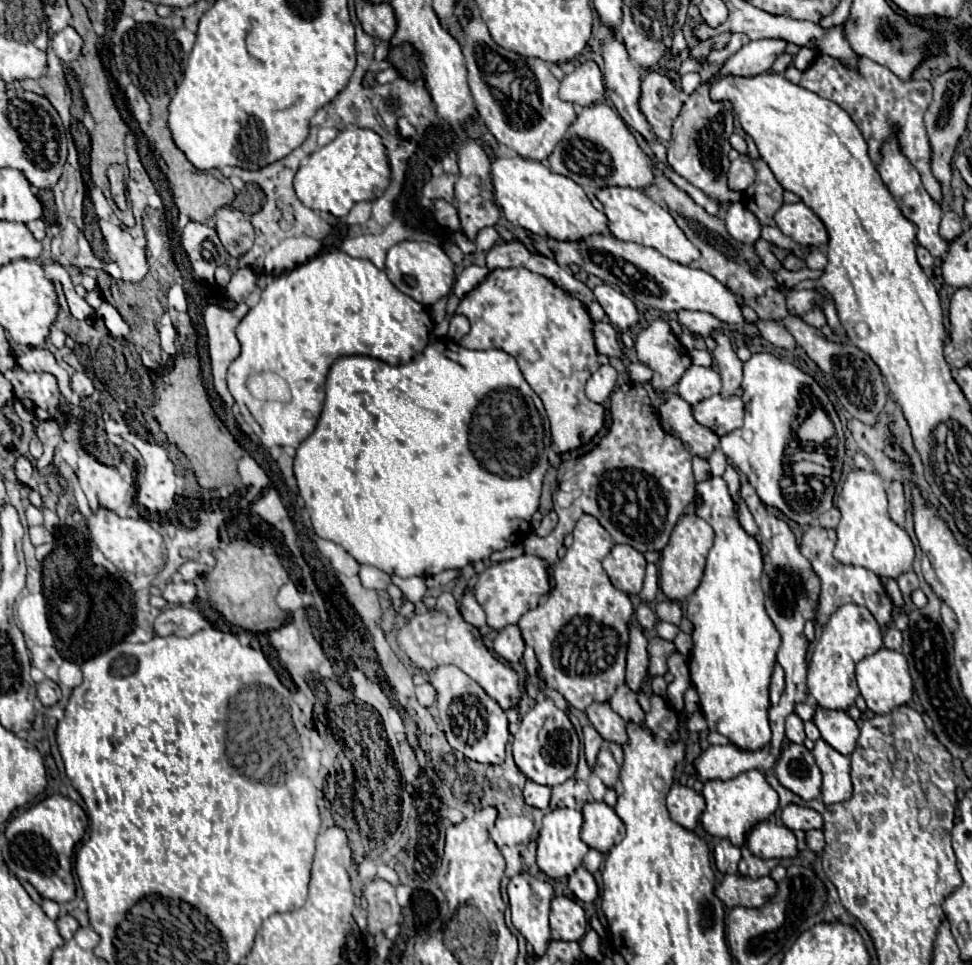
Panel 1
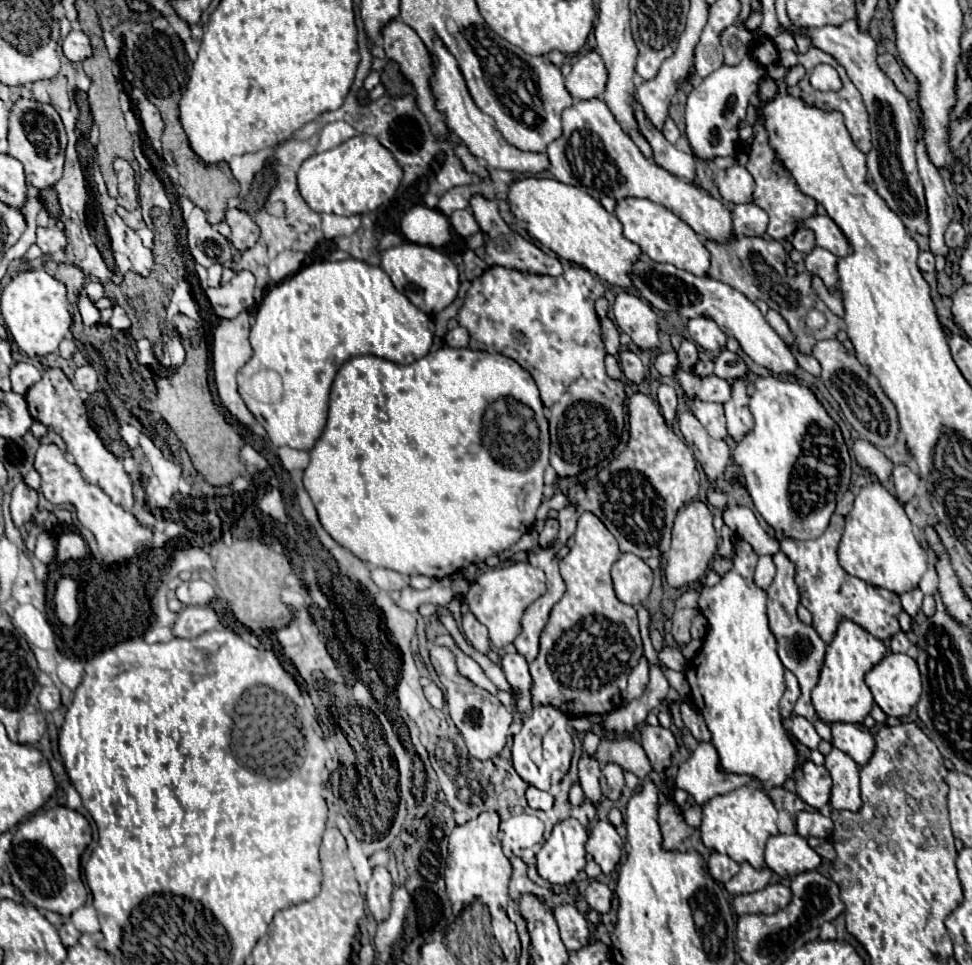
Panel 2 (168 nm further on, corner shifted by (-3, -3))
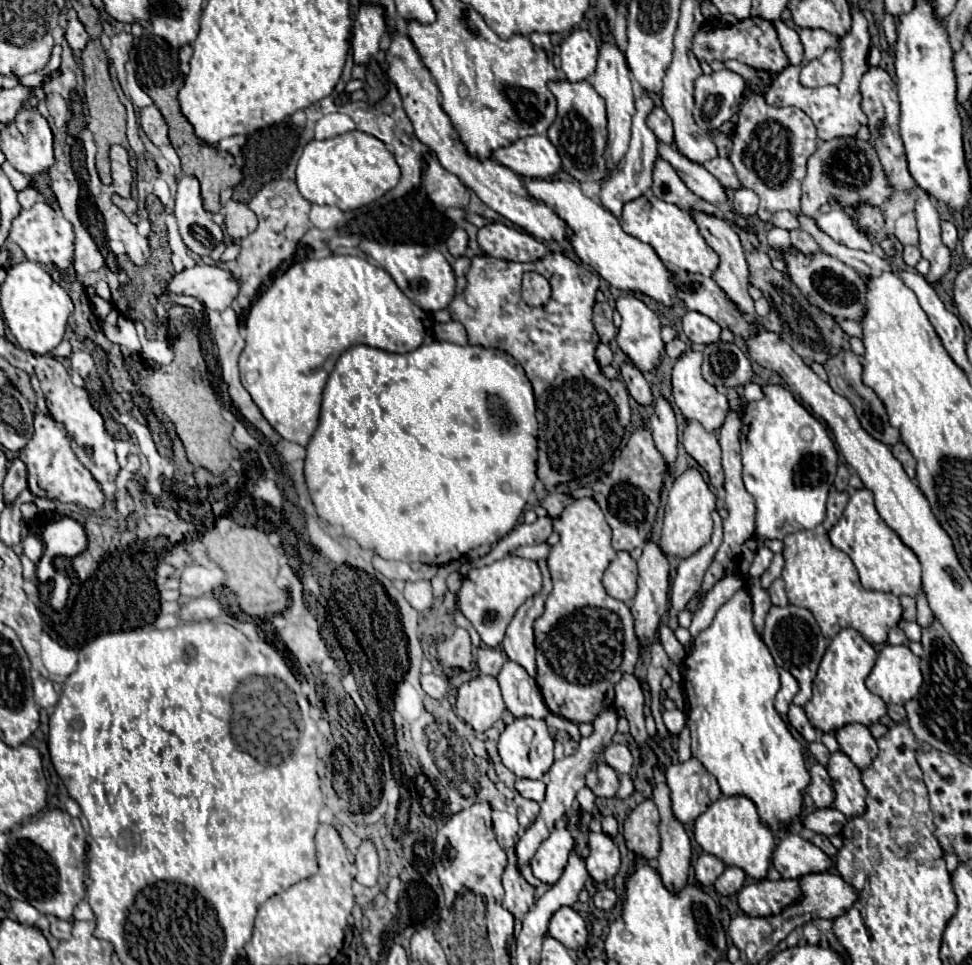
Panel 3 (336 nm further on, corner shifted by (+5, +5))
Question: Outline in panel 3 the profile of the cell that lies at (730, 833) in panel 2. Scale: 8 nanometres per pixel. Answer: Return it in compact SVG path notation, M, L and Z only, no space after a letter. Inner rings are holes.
M721 796L711 802L709 808L695 820L695 840L697 844L721 858L727 866L739 866L747 876L763 880L767 876L767 868L771 864L771 852L775 846L775 836L767 824L761 822L757 814L757 806L747 796Z

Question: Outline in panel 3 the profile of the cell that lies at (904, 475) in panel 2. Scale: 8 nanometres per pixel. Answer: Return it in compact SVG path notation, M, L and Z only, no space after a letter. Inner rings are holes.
M897 442L897 444L891 448L891 452L893 452L893 456L903 464L905 474L913 480L913 478L915 478L915 458L911 456L909 448L907 448L903 442Z

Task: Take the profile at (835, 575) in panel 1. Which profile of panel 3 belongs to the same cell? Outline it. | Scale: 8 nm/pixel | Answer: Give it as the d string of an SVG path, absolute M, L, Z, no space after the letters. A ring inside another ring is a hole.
M831 488L827 498L827 518L815 530L795 532L789 534L783 544L783 580L789 604L807 608L813 618L817 620L821 634L825 638L833 638L841 628L855 628L863 634L863 638L871 644L885 644L887 632L897 626L901 620L901 604L895 594L865 590L859 582L857 570L847 554L837 550L831 542L827 532L837 524L845 510L845 502L849 500L847 492L837 492Z

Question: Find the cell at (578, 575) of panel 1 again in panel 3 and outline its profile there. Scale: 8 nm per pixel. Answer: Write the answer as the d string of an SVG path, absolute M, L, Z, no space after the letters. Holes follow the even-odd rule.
M591 498L575 500L559 514L559 518L553 520L553 524L561 540L551 548L551 554L547 556L553 590L545 602L543 616L535 622L535 682L543 694L547 708L553 714L563 716L571 722L591 722L605 706L613 704L613 686L621 678L621 674L633 672L639 658L639 638L635 634L635 622L627 604L611 598L601 584L601 576L617 552L611 546L611 528L605 522L597 502L593 502Z

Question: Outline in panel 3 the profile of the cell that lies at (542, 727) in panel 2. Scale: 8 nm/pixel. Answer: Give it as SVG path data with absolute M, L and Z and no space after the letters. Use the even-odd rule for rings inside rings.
M531 716L515 718L515 722L509 724L499 738L499 756L517 778L541 780L553 764L553 736L547 730L545 720L535 720Z

